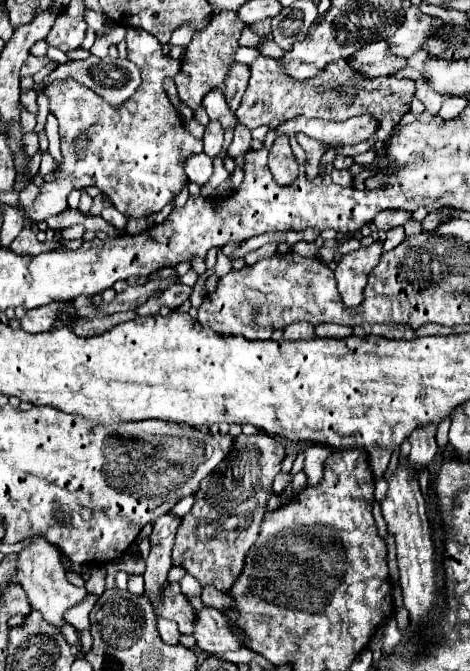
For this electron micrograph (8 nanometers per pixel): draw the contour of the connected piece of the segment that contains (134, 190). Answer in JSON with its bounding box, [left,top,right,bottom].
[26,28,204,222]

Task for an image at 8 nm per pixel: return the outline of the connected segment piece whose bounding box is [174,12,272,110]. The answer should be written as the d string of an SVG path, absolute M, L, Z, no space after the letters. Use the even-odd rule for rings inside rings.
M222 12L206 28L198 30L194 34L192 42L186 46L186 52L182 56L182 72L174 78L180 102L184 102L188 108L196 110L202 106L202 100L210 90L224 88L224 82L228 78L228 70L234 64L234 54L238 50L238 38L240 38L244 26L248 26L258 36L272 32L270 20L262 20L256 24L244 24L242 20L238 20L236 12Z

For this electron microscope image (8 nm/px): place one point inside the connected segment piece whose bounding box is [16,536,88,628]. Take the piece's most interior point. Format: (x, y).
(40, 573)

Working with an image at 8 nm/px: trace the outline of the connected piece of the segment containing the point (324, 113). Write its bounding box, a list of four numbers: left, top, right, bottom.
[236,56,414,142]

